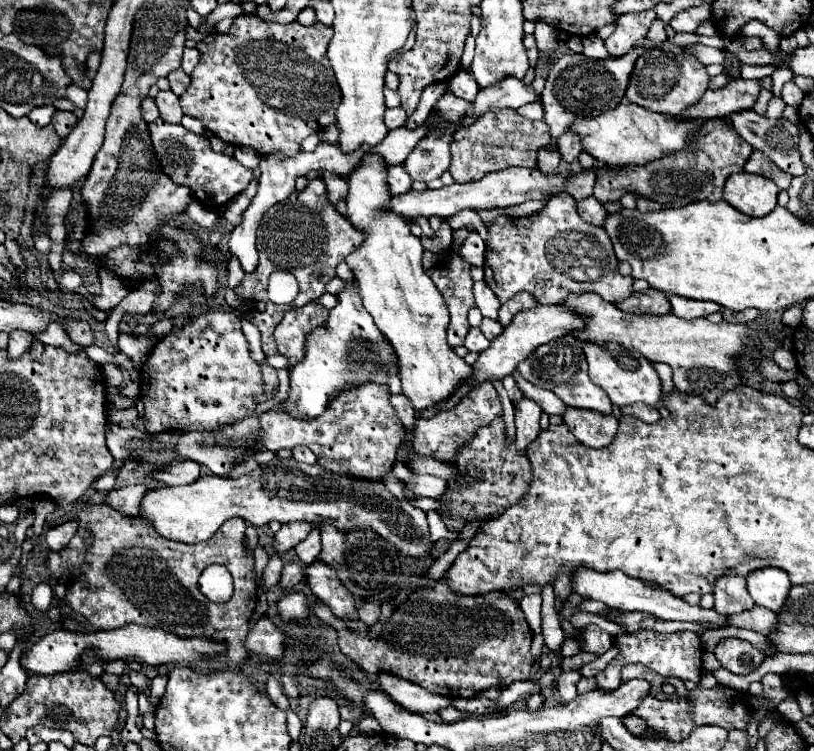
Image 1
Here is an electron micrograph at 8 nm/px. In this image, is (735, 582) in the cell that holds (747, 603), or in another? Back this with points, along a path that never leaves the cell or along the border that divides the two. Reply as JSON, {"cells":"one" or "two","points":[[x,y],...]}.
{"cells":"one","points":[[742,593]]}

